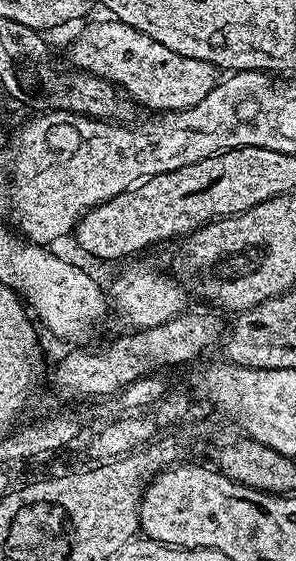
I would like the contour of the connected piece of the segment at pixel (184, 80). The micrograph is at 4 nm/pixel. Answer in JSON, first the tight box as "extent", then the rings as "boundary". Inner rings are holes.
{"extent":[114,23,219,113],"boundary":[[[120,23],[118,28],[122,28],[122,32],[114,32],[117,87],[139,107],[146,106],[148,111],[159,113],[190,109],[202,102],[219,83],[219,69],[209,59],[176,54],[127,23]]]}

